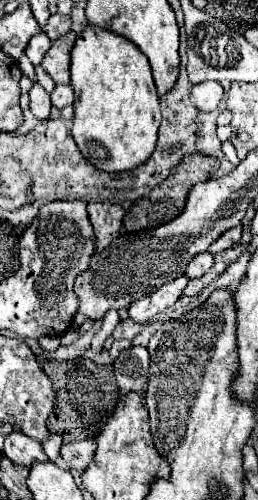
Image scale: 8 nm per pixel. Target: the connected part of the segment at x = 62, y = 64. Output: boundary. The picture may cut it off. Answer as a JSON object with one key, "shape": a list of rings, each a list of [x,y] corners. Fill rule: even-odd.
{"shape":[[[67,32],[65,36],[57,38],[51,48],[47,50],[41,66],[51,74],[51,78],[57,82],[57,84],[69,84],[69,64],[71,64],[71,48],[75,44],[75,38],[77,34],[75,32]]]}

